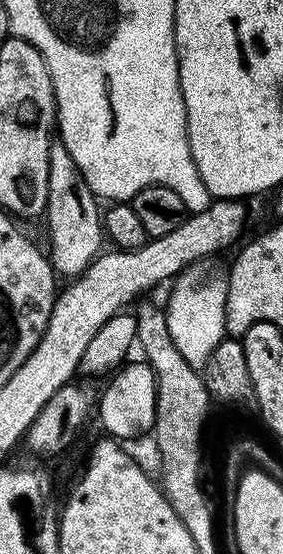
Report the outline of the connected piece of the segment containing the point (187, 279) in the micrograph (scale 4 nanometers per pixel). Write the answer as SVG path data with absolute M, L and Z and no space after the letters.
M191 269L185 271L176 278L174 289L169 297L168 305L165 305L166 323L169 325L169 335L173 338L173 343L177 346L177 351L184 355L189 364L195 368L204 368L207 359L212 353L213 348L219 343L226 334L225 303L227 301L227 283L222 278L205 279L204 275Z

